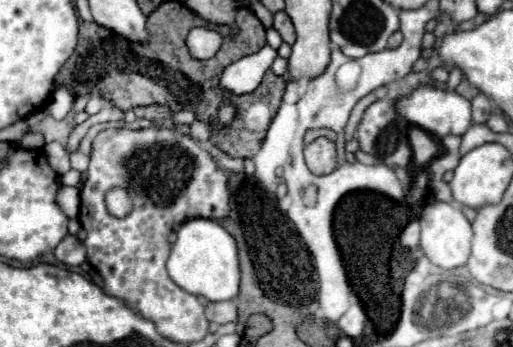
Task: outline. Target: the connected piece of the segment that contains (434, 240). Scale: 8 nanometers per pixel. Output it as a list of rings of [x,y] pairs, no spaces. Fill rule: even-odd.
[[[440,201],[428,203],[420,215],[420,227],[422,227],[420,247],[434,265],[442,269],[456,269],[468,261],[470,243],[472,243],[472,225],[456,205]]]

